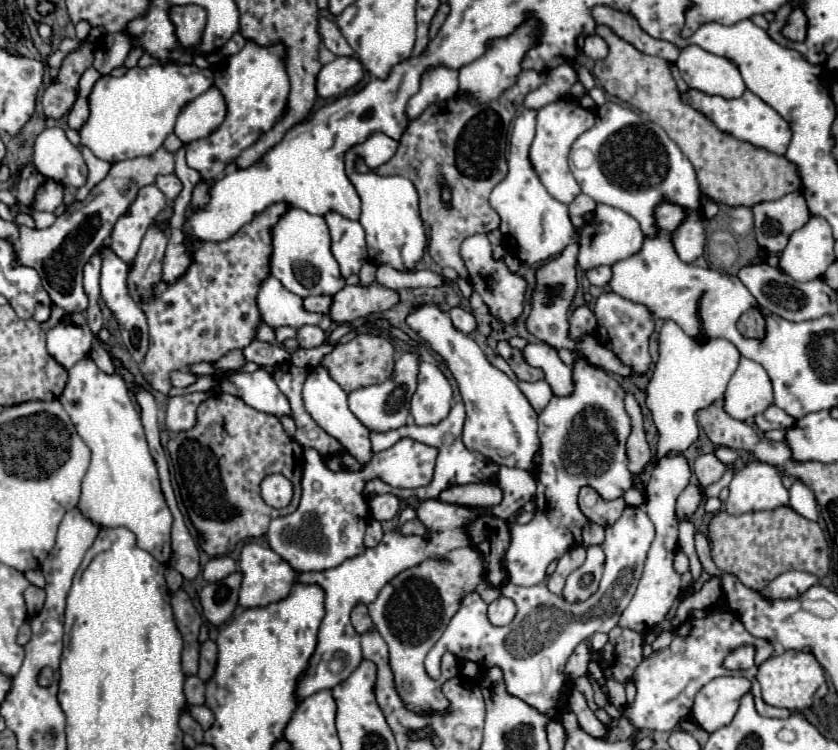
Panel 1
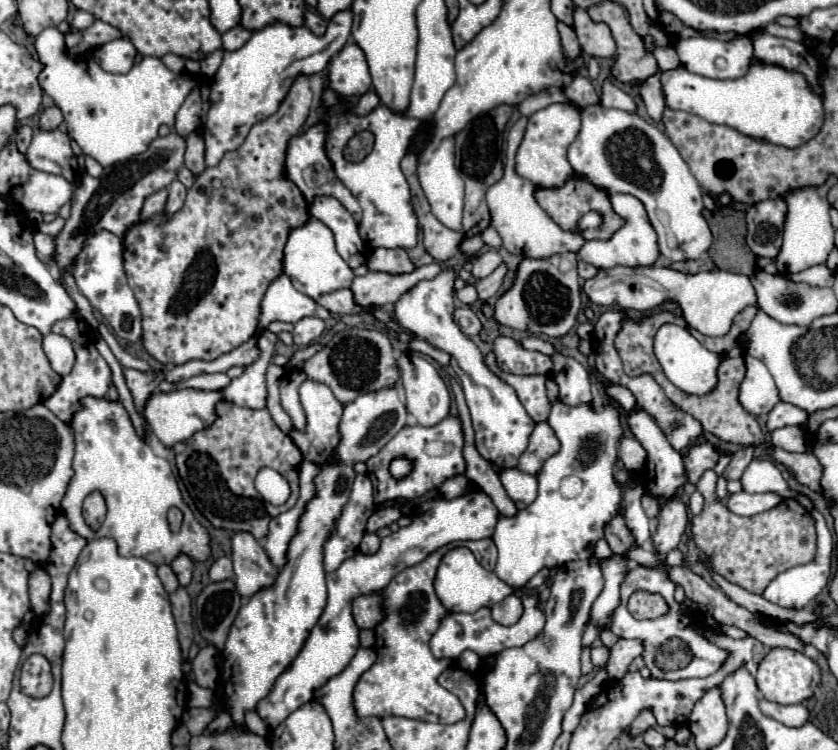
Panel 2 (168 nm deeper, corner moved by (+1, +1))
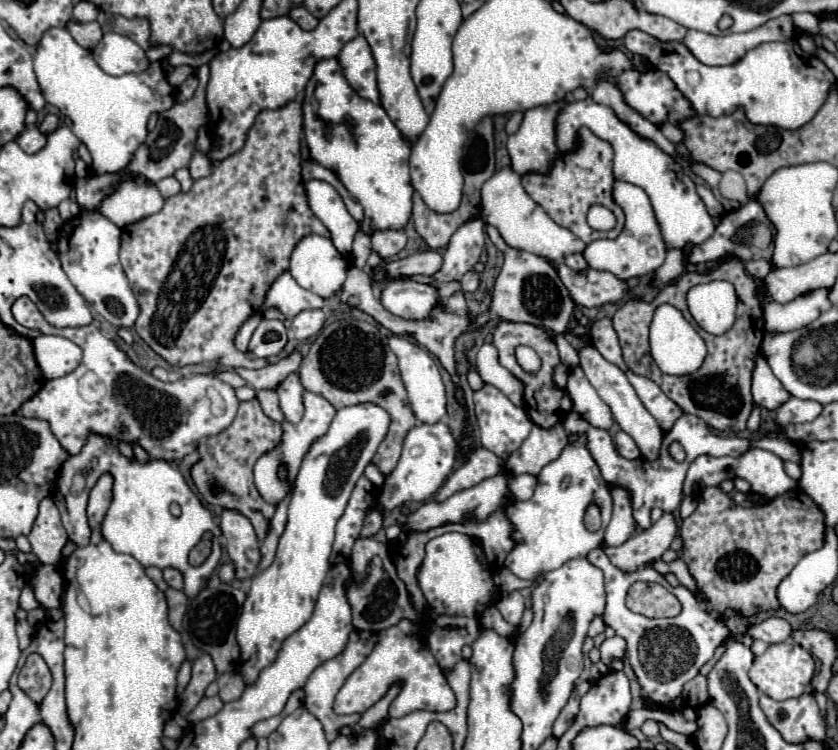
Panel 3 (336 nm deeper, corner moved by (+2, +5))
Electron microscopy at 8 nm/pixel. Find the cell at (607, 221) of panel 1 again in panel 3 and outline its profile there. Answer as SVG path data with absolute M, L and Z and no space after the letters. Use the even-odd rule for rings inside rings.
M615 182L613 198L625 212L625 228L615 240L595 240L595 242L587 244L587 248L583 252L587 264L595 270L613 272L621 280L629 280L635 276L655 272L663 264L667 250L665 250L665 242L661 238L661 232L659 232L659 226L657 226L657 220L655 220L647 194L639 186L633 186L629 182Z

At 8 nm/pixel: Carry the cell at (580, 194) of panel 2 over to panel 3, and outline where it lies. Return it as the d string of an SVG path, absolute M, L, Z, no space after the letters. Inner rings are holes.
M581 128L579 130L579 146L569 154L559 154L559 158L553 162L553 168L547 176L533 174L533 172L525 174L523 188L549 214L551 220L555 220L559 226L571 230L583 242L589 244L597 238L617 238L619 232L623 230L625 218L623 218L623 210L615 204L615 200L611 196L611 188L615 182L613 172L611 172L611 160L613 160L613 150L611 150L609 142L597 138L589 128ZM591 204L601 204L615 214L617 224L613 230L597 232L597 230L589 228L585 214Z

